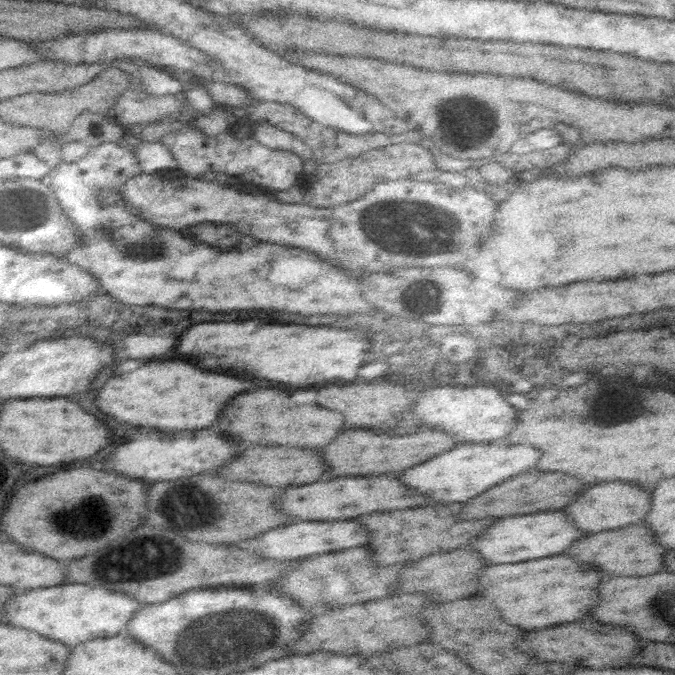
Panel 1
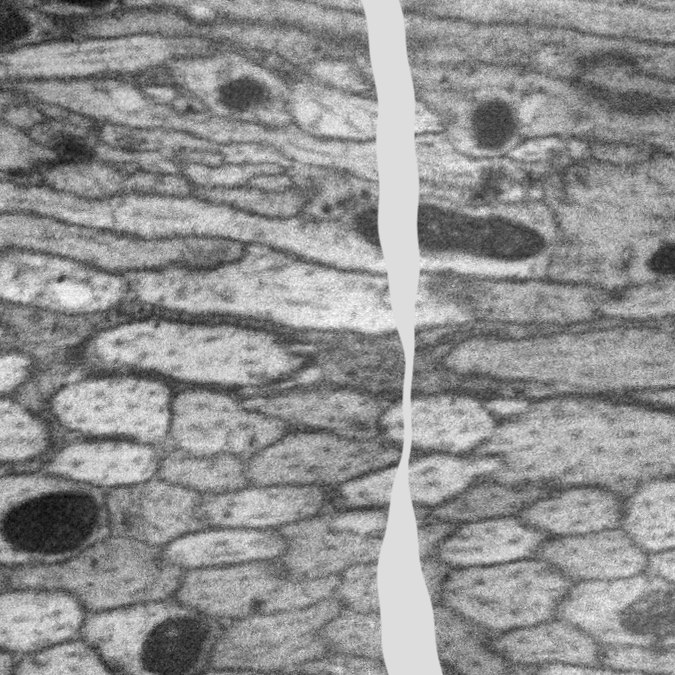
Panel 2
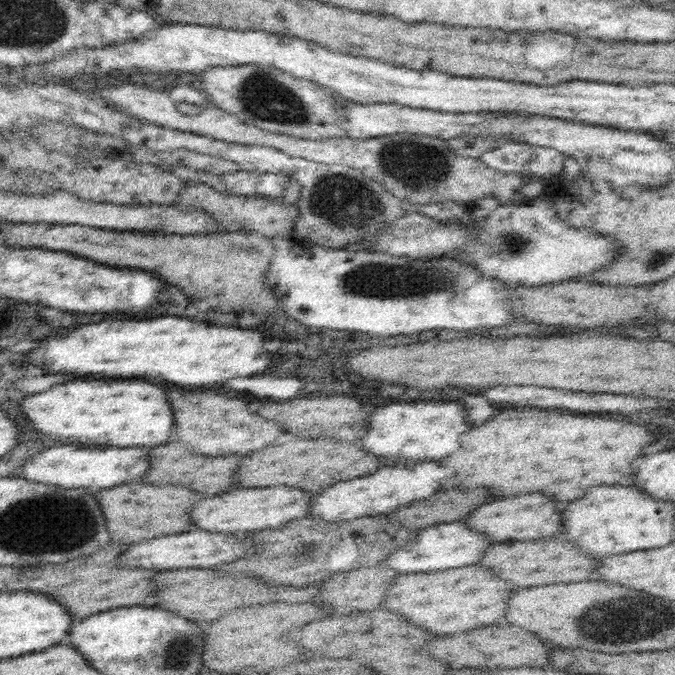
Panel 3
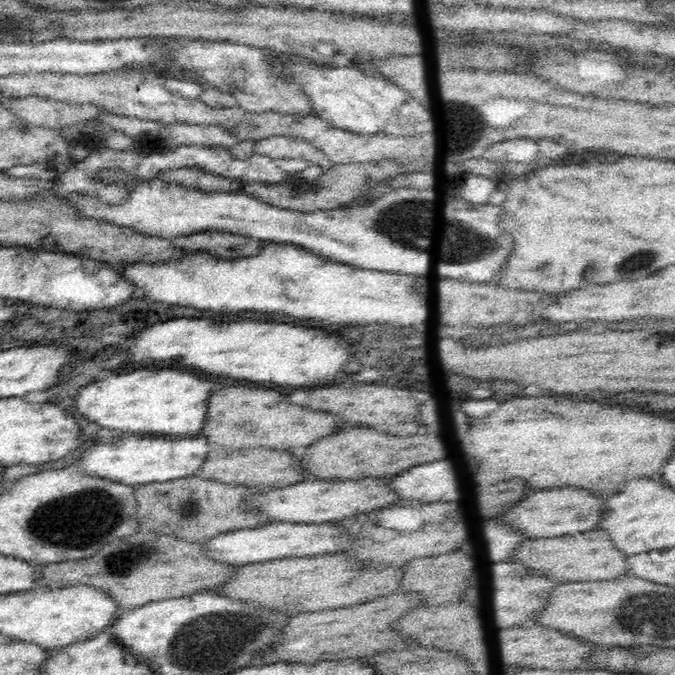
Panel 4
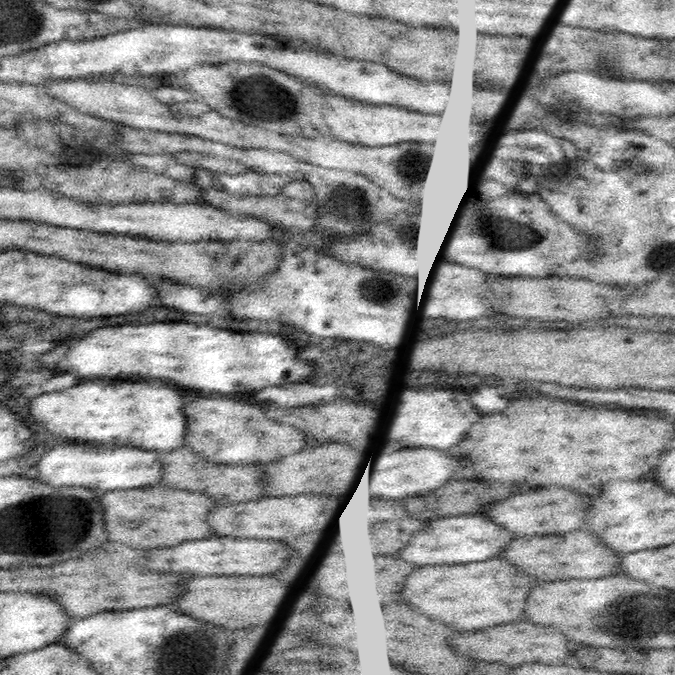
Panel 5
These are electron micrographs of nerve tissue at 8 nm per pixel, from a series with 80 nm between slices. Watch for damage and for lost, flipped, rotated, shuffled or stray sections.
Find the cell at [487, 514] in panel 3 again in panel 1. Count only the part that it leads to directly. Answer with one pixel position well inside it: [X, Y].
[606, 507]

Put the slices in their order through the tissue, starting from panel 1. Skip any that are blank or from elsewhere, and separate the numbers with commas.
1, 4, 2, 5, 3

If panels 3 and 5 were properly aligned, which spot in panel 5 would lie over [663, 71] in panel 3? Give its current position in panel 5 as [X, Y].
[664, 65]

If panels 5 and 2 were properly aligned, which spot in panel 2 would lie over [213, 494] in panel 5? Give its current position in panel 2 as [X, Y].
[188, 488]

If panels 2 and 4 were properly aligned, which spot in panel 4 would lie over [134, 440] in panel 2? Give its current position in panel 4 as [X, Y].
[156, 438]

